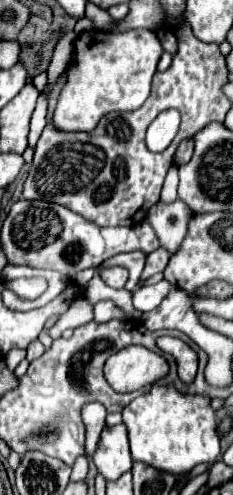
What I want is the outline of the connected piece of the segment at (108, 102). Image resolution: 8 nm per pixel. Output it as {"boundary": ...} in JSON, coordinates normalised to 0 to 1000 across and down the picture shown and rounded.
{"boundary":[[[588,59],[536,71],[451,63],[365,63],[313,87],[330,127],[288,135],[288,172],[253,192],[227,248],[262,265],[391,265],[468,224],[571,224],[639,196],[648,160],[700,111],[700,95],[665,63]]]}

